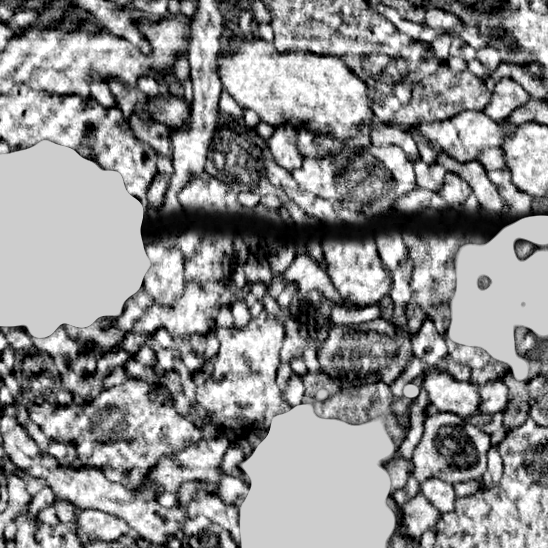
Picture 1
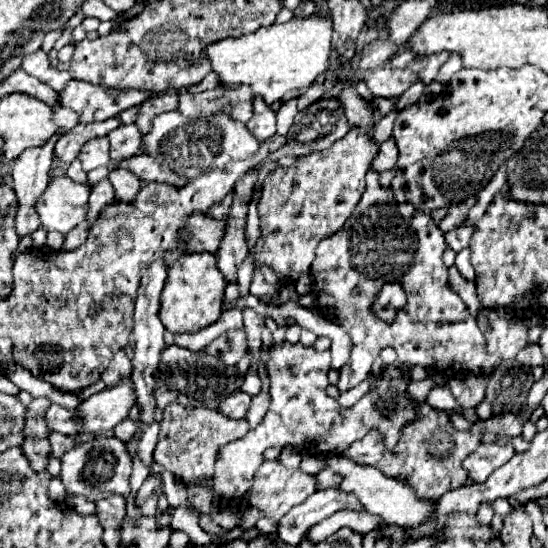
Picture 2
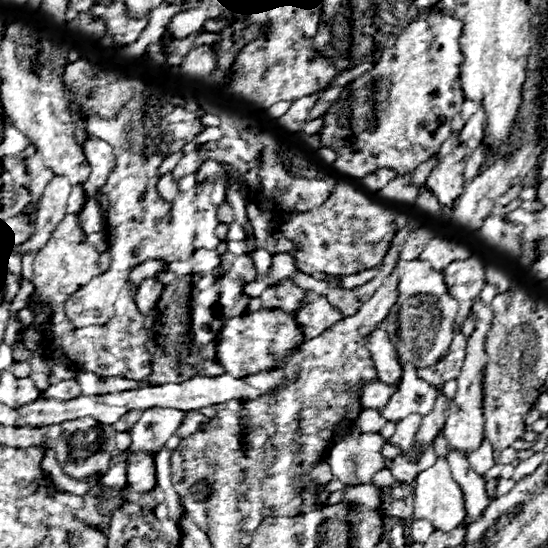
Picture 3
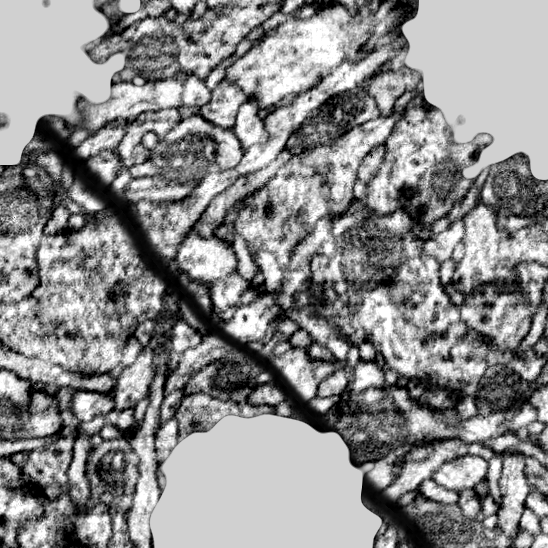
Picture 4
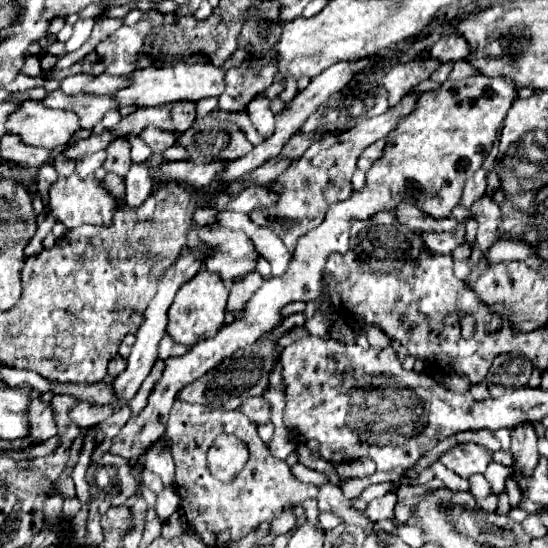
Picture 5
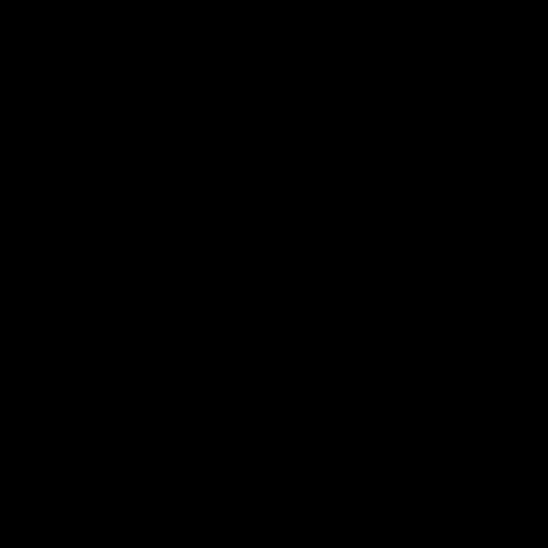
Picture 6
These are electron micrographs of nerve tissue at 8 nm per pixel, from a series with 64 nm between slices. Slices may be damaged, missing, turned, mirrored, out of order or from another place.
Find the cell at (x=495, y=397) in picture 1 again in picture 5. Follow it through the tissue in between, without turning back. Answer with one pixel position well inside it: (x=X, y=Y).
(x=84, y=415)

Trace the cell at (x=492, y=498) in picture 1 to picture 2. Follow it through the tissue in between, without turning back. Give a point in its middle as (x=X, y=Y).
(x=0, y=540)

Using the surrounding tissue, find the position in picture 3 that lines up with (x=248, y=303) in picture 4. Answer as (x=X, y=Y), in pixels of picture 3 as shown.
(x=264, y=271)

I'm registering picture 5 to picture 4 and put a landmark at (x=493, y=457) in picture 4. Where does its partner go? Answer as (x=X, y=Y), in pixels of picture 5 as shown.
(x=505, y=447)

